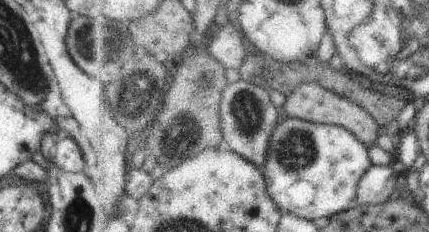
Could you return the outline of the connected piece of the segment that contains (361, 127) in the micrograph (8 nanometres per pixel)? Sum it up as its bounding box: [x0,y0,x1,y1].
[282,83,380,149]

